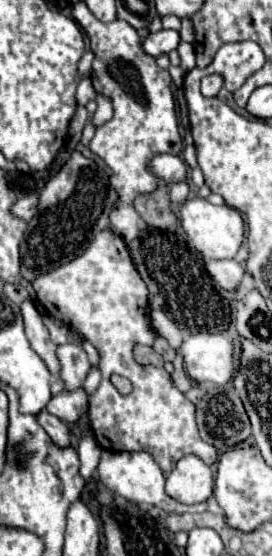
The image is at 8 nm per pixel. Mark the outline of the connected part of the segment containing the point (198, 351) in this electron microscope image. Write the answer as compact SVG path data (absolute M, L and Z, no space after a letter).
M192 334L184 340L180 352L188 376L198 384L212 382L224 386L234 374L234 346L224 334Z

